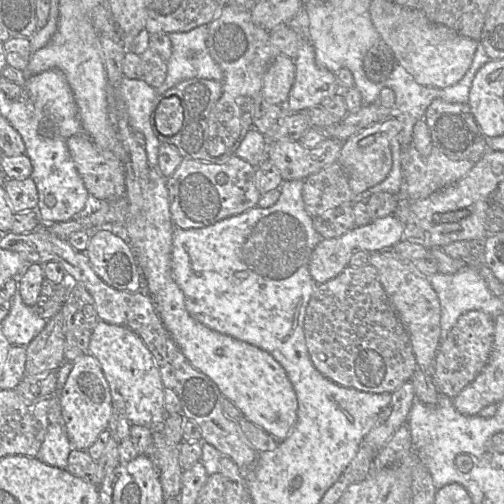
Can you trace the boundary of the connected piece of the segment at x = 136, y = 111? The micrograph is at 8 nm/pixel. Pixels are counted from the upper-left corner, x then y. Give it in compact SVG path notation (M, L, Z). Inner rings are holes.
M124 76L117 88L114 88L114 97L120 99L126 107L130 126L144 135L149 168L157 167L161 142L152 126L155 124L155 101L158 97L156 89L143 80Z

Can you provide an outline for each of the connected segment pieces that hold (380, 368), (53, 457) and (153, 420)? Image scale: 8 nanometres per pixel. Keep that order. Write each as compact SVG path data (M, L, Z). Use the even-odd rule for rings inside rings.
M372 265L347 266L335 278L318 284L304 318L304 335L315 368L332 382L370 393L393 393L418 368L408 332L400 322Z
M50 423L36 457L48 465L67 469L68 457L72 449L65 426Z
M99 320L91 336L88 351L100 363L108 381L113 407L124 409L132 425L150 429L162 426L167 416L164 385L154 357L142 339L132 330Z

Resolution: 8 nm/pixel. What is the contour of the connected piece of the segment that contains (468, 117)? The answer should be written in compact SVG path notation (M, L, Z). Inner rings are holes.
M436 98L428 106L424 120L430 131L432 145L452 160L469 160L475 164L487 151L486 137L467 103L451 103Z

